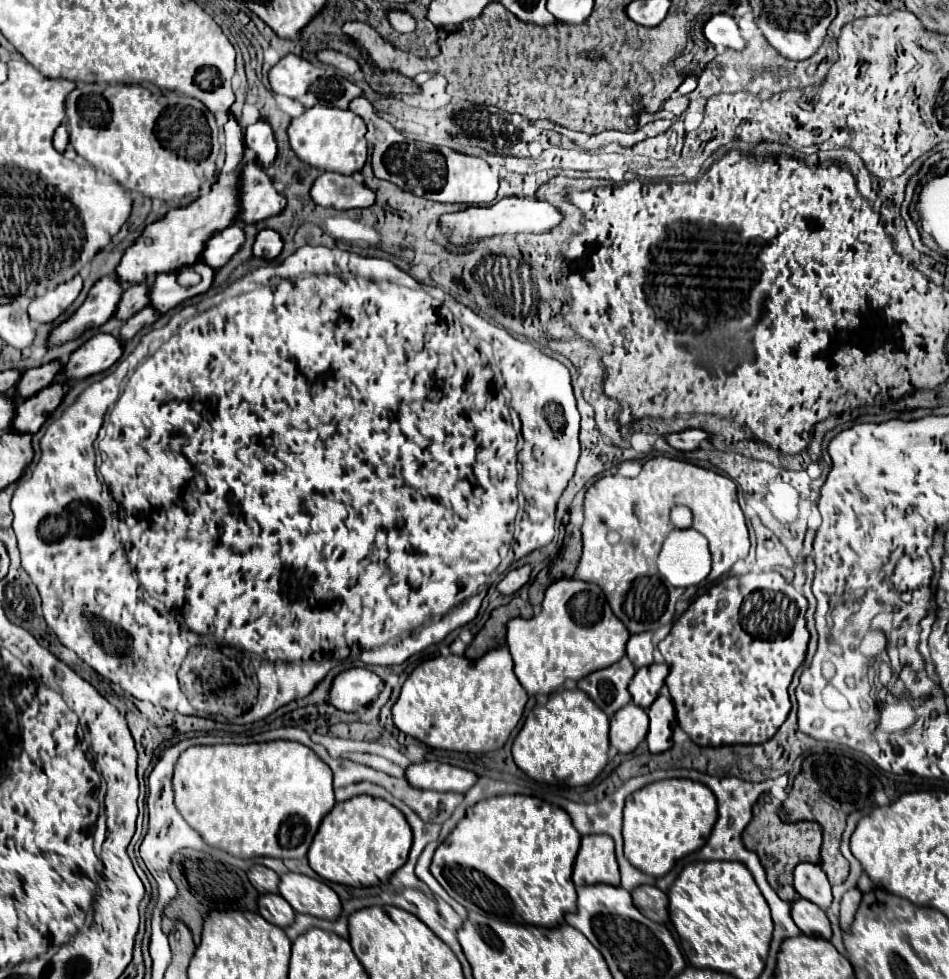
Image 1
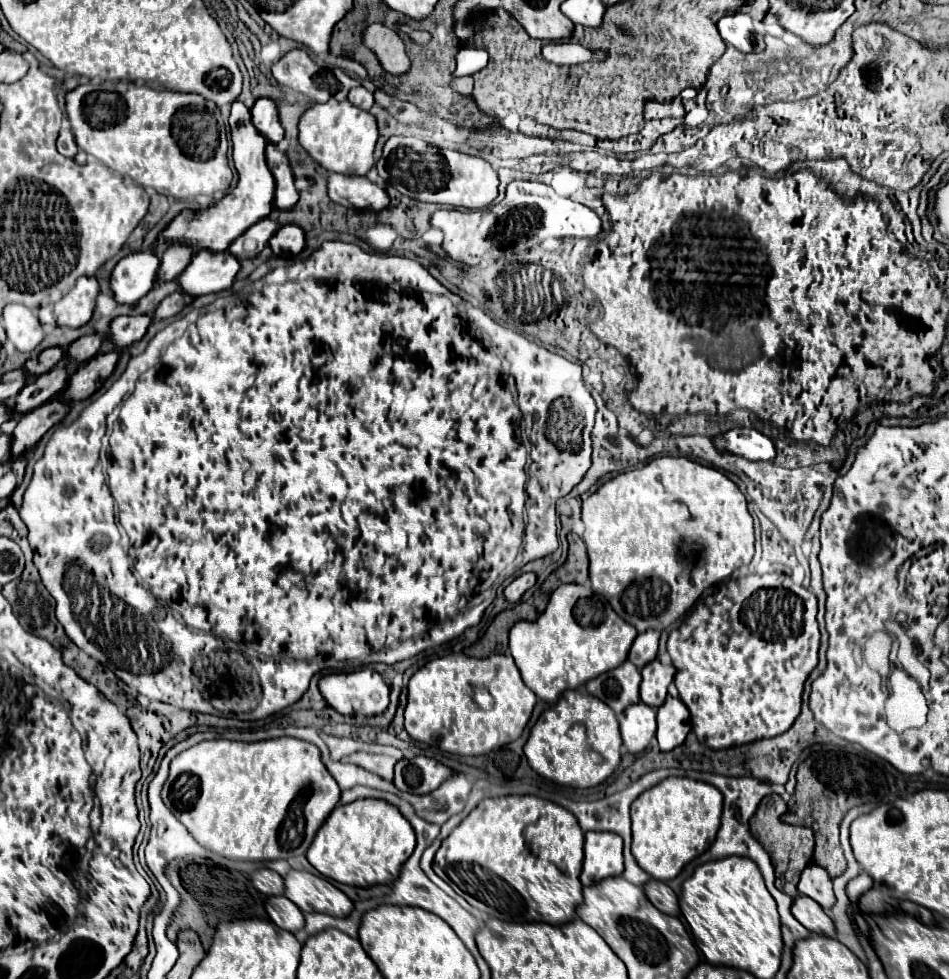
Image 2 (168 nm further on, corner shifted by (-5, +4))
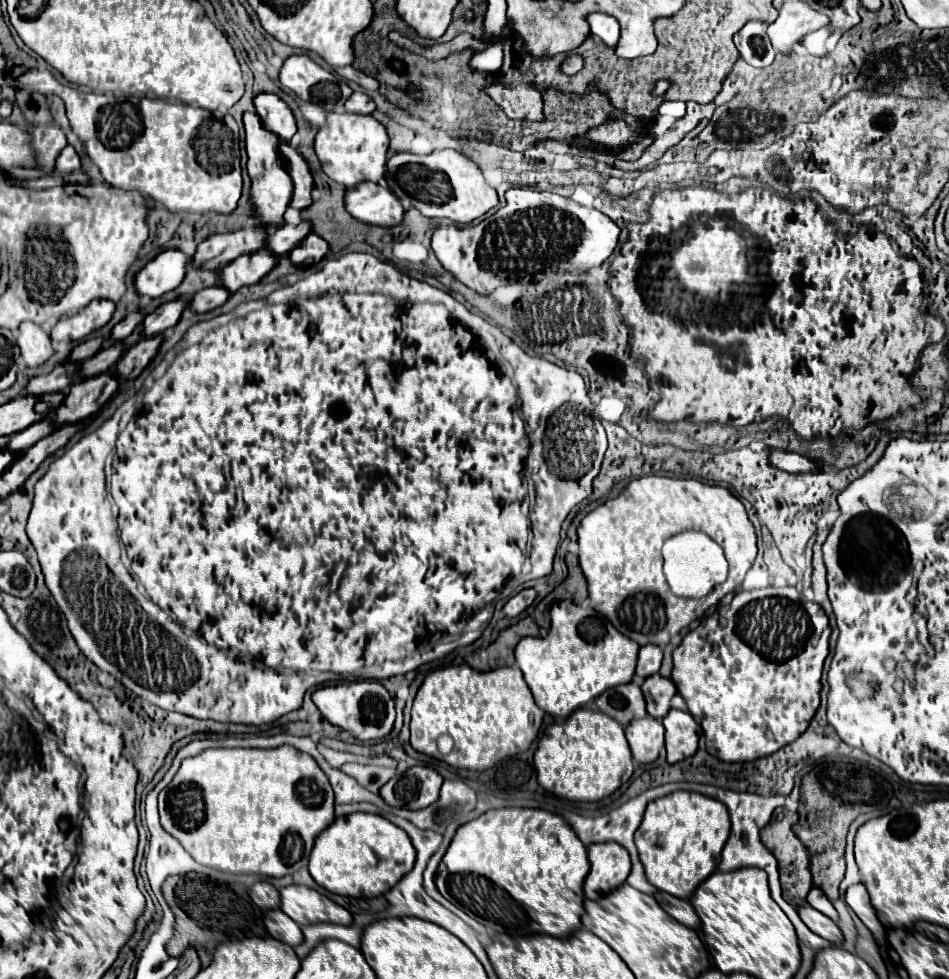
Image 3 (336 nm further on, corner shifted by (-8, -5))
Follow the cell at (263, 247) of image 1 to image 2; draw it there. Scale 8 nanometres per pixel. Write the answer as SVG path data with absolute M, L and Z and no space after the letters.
M283 225L277 229L277 235L269 239L269 247L277 257L293 257L305 247L305 237L301 227L297 225Z

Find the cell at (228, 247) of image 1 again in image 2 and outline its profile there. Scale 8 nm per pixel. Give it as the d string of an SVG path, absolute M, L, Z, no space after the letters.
M261 219L255 225L251 225L243 235L239 235L231 245L229 251L231 255L237 255L237 259L249 259L255 257L273 237L277 231L277 223L271 219Z

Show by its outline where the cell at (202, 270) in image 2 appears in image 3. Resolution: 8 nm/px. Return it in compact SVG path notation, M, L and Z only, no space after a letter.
M260 250L260 252L238 256L226 268L222 268L220 284L228 288L230 292L236 292L242 286L260 282L276 264L278 264L278 256L270 250Z

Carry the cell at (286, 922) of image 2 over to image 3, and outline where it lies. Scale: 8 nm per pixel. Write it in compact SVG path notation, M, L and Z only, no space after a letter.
M282 910L264 912L264 926L272 938L282 940L290 946L298 946L304 940L300 926L296 926L296 922L290 916L286 916Z

